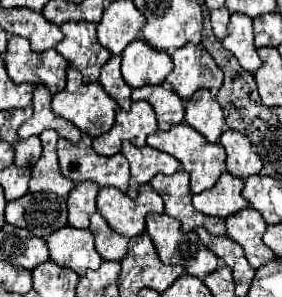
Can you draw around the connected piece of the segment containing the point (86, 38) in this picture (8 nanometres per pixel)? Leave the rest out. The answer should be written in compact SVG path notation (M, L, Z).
M88 21L78 23L64 23L60 25L64 39L56 45L56 49L64 55L64 59L74 65L82 77L84 83L98 81L102 65L112 57L110 51L106 51L98 39L96 39L96 25Z

